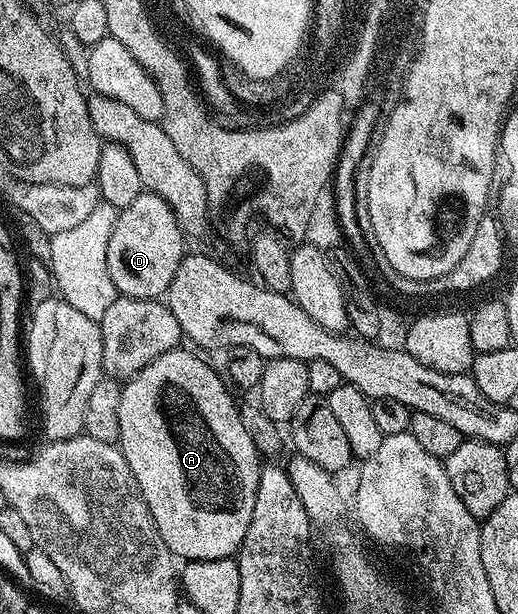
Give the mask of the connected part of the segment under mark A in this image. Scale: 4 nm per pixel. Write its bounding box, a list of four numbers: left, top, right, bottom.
[118,346,262,562]

